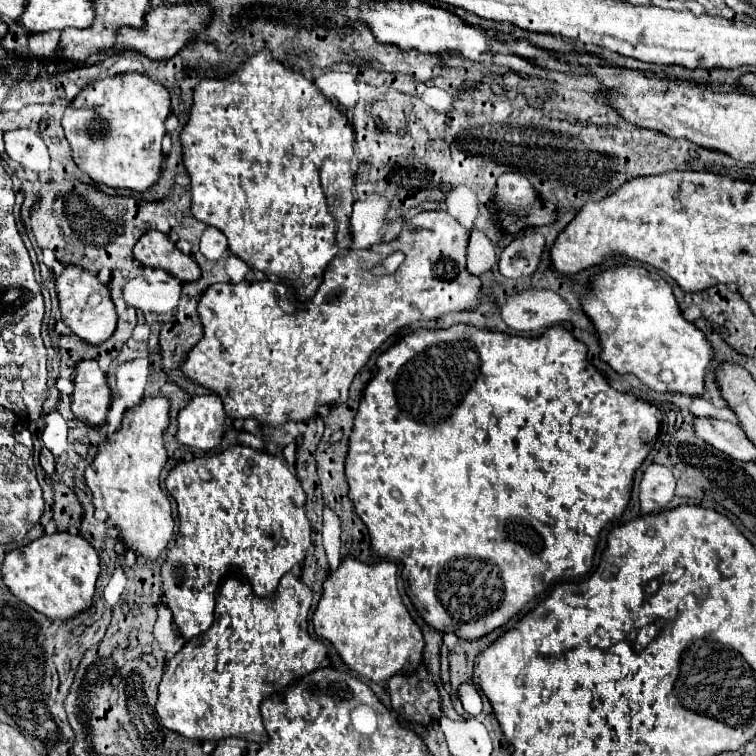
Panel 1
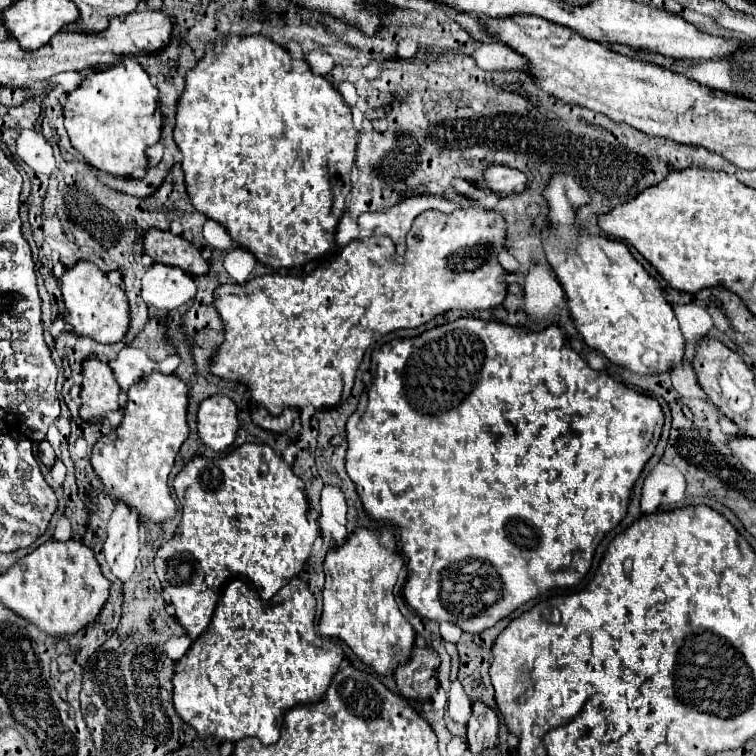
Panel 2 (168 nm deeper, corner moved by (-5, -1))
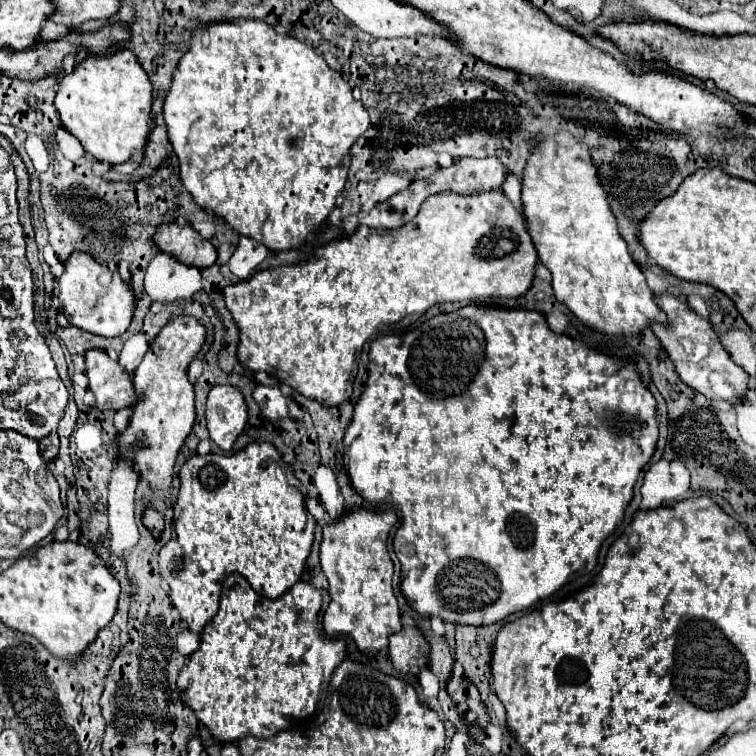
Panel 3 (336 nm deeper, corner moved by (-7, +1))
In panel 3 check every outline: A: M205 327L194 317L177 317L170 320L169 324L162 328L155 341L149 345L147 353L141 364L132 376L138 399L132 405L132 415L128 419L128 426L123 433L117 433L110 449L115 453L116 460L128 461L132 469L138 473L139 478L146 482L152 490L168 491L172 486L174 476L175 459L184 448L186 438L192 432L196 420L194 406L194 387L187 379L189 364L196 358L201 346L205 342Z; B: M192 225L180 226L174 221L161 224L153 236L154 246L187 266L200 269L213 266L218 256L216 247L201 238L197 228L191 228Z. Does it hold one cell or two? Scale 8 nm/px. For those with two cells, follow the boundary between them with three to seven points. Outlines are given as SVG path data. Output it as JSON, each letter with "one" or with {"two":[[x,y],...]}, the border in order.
{"A":"one","B":"one"}

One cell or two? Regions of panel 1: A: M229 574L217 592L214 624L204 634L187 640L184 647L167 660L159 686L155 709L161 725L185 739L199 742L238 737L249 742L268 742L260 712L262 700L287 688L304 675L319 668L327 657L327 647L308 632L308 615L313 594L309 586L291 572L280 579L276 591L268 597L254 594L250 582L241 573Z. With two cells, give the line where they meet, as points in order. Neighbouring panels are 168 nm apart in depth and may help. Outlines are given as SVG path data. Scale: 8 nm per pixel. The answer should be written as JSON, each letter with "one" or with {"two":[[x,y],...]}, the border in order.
{"A":"one"}

